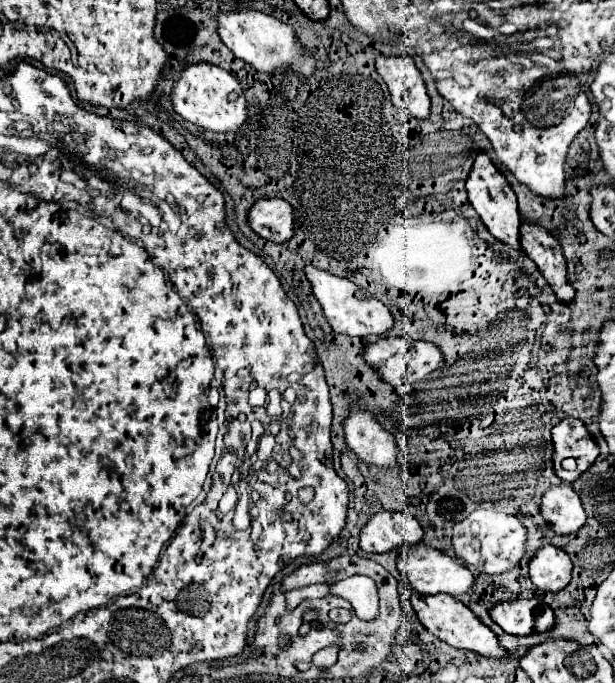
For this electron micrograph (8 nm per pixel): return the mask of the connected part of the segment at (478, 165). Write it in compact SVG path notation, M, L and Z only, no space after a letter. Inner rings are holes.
M478 154L472 170L470 170L470 176L466 180L466 190L468 190L468 200L470 204L474 206L474 210L478 212L478 216L482 218L484 226L488 228L488 232L504 242L506 246L514 248L514 250L520 250L522 252L522 246L520 246L520 226L522 226L522 220L518 216L518 204L516 204L516 194L512 192L510 184L506 182L506 178L500 174L500 170L490 162L490 158L486 154Z

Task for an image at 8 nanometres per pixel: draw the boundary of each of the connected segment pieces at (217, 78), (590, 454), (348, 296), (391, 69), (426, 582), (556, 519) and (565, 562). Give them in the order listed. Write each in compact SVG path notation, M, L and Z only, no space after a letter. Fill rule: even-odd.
M192 64L188 66L172 90L174 110L188 122L210 132L236 132L248 120L248 102L240 82L220 66Z
M566 418L560 424L554 426L552 430L552 442L554 442L554 468L556 474L564 482L574 482L580 478L598 458L598 444L586 430L586 426L578 418ZM564 458L574 458L576 468L574 470L564 470L562 460Z
M306 266L304 272L306 272L306 276L312 284L312 292L314 292L316 300L320 302L320 306L324 310L324 316L330 322L334 332L366 338L366 336L382 336L394 326L394 316L390 314L390 310L378 298L368 296L366 290L358 288L348 278L332 276L330 272L324 272L316 266Z
M378 56L376 68L388 86L394 105L402 100L414 118L424 120L430 116L430 98L424 80L410 56Z
M424 544L410 548L398 560L398 568L408 578L410 586L422 596L432 596L438 592L450 594L450 596L462 596L462 594L472 594L472 590L474 590L474 576L466 566L458 564L456 560L452 560L450 556L446 556L434 548L426 548Z
M570 484L550 488L542 496L540 512L556 534L574 534L586 524L586 510Z
M542 546L530 562L530 578L544 592L560 592L572 580L572 560L556 546Z

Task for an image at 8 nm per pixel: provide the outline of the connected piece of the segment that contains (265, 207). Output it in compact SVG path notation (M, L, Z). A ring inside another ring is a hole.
M280 198L258 200L250 208L248 218L252 230L264 240L286 244L294 236L294 210L286 200Z

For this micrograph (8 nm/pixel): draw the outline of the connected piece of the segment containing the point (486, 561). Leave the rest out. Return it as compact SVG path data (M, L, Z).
M478 508L476 512L472 512L468 518L464 518L454 526L452 546L460 560L478 568L480 572L504 574L520 564L526 550L526 540L528 540L528 530L524 528L518 516Z

